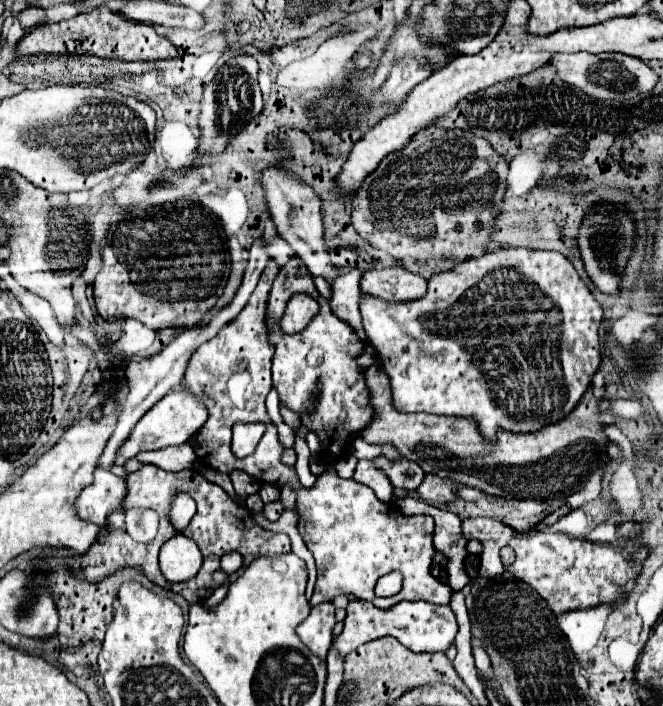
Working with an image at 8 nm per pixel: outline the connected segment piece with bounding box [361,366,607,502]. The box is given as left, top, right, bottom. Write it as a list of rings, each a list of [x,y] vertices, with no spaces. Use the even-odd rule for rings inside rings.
[[[381,366],[367,368],[367,386],[371,390],[375,418],[361,432],[361,438],[371,444],[393,444],[403,458],[419,464],[427,474],[451,478],[499,498],[563,502],[585,486],[593,470],[603,468],[597,458],[607,452],[607,436],[601,430],[603,424],[597,420],[601,410],[591,388],[563,420],[525,434],[499,430],[497,442],[489,444],[473,418],[397,412],[389,400],[389,376]]]

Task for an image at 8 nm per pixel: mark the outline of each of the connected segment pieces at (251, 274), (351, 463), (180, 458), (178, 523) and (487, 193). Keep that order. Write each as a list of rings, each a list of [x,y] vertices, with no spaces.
[[[257,238],[255,244],[253,244],[253,248],[251,248],[251,252],[249,252],[249,260],[247,260],[247,268],[245,268],[245,274],[243,274],[243,282],[241,282],[237,294],[233,296],[233,300],[231,300],[225,308],[221,308],[219,312],[211,314],[211,316],[207,318],[207,322],[183,330],[183,332],[181,332],[165,350],[161,350],[159,354],[155,354],[155,356],[151,356],[151,358],[145,358],[145,360],[139,362],[139,364],[133,362],[133,360],[129,360],[129,362],[125,364],[125,368],[127,368],[127,378],[129,378],[129,396],[127,396],[127,402],[125,402],[125,410],[123,410],[121,416],[119,416],[115,434],[111,436],[111,440],[109,440],[107,446],[105,446],[103,456],[99,458],[99,468],[103,468],[103,466],[113,466],[115,456],[117,456],[117,448],[125,442],[125,438],[127,438],[129,432],[131,432],[131,428],[141,420],[141,416],[143,416],[155,402],[159,402],[167,392],[175,390],[175,388],[181,384],[183,374],[185,374],[185,368],[187,368],[187,362],[189,362],[189,358],[193,356],[193,352],[195,352],[201,344],[205,344],[207,340],[211,340],[225,324],[229,324],[229,322],[245,308],[249,296],[253,294],[253,288],[257,286],[257,280],[259,280],[261,272],[263,272],[265,266],[267,266],[267,260],[269,260],[269,258],[267,258],[267,250],[265,250],[265,242],[263,242],[263,238]]]
[[[349,456],[349,458],[341,460],[341,462],[335,466],[335,470],[337,470],[337,474],[339,474],[341,478],[353,478],[355,464],[357,464],[357,458],[355,458],[355,456]]]
[[[185,442],[181,446],[171,446],[171,448],[163,448],[163,450],[155,450],[155,452],[141,452],[137,456],[137,460],[145,462],[145,464],[153,464],[167,472],[181,472],[187,468],[193,468],[195,452],[189,446],[189,442]]]
[[[177,494],[171,506],[171,522],[175,528],[185,528],[189,524],[189,520],[195,516],[195,502],[185,496],[185,494]]]
[[[439,128],[425,130],[419,132],[405,148],[385,156],[381,164],[363,180],[353,198],[351,222],[363,240],[377,250],[391,252],[403,268],[411,268],[411,264],[451,268],[453,260],[441,260],[435,264],[433,256],[453,250],[459,260],[465,260],[481,256],[489,250],[487,238],[493,232],[491,206],[503,202],[507,170],[509,164],[493,148],[489,148],[489,142],[471,132]]]

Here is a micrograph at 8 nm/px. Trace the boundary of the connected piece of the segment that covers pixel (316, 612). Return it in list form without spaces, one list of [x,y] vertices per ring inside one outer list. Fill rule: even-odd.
[[[325,602],[311,608],[309,618],[297,626],[297,634],[315,656],[325,658],[331,646],[333,626],[335,626],[335,606],[331,602]]]

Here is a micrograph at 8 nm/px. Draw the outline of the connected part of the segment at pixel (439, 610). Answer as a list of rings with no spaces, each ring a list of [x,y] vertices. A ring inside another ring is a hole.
[[[355,598],[347,606],[347,618],[343,622],[343,632],[337,638],[337,648],[341,656],[347,656],[361,644],[367,644],[383,636],[393,636],[413,652],[439,652],[451,648],[455,634],[457,634],[457,620],[451,606],[437,606],[423,601],[403,601],[389,610],[379,610],[373,604]]]

